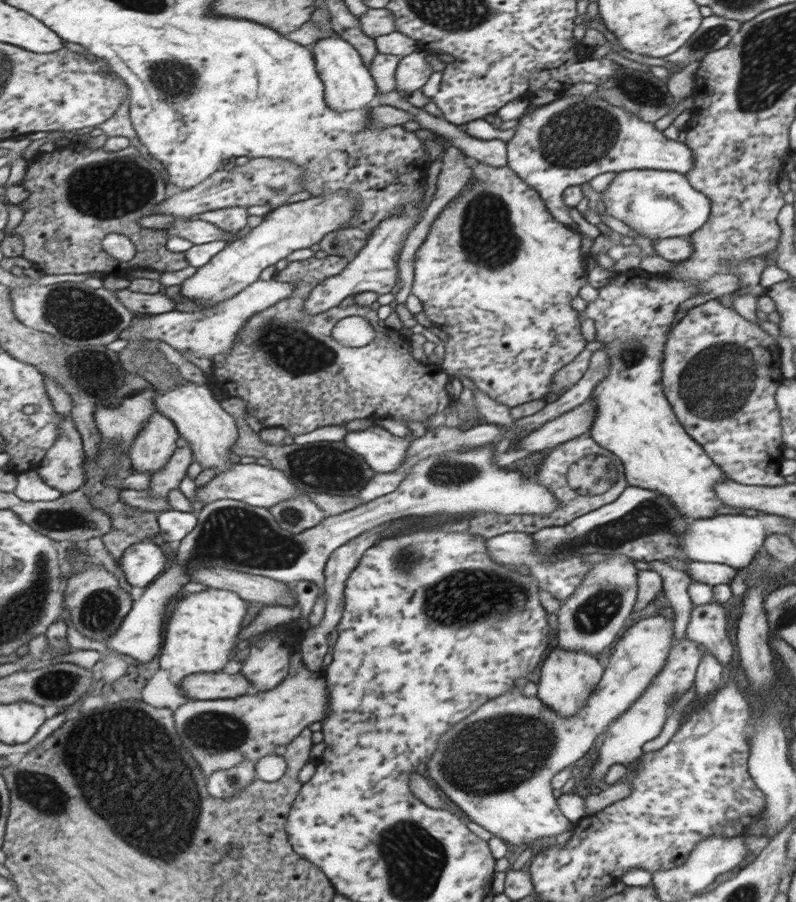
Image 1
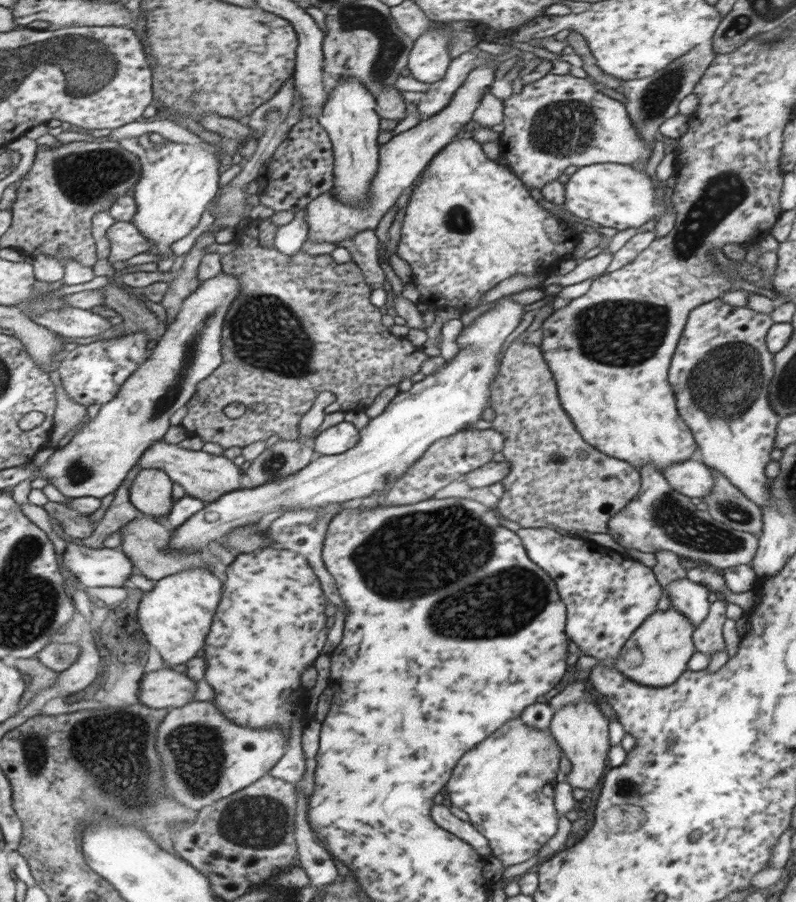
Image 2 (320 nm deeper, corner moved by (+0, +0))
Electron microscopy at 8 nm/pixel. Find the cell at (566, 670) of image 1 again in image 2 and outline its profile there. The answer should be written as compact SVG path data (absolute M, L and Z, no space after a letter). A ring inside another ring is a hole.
M582 698L578 703L564 705L562 709L554 713L550 723L551 736L562 749L563 754L570 761L571 769L566 780L573 788L595 790L600 778L606 770L606 756L611 748L609 742L609 719L587 698Z

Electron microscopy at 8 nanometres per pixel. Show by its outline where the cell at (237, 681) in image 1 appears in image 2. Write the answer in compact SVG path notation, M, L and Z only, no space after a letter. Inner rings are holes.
M166 666L142 676L140 704L154 709L180 708L194 702L198 682Z

